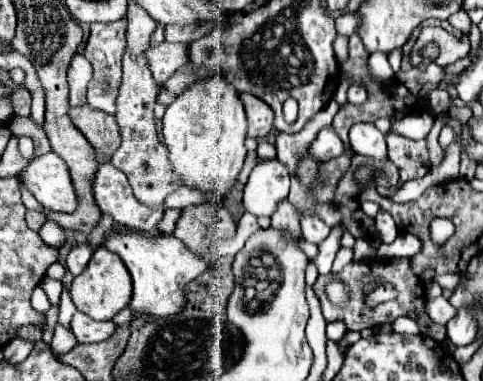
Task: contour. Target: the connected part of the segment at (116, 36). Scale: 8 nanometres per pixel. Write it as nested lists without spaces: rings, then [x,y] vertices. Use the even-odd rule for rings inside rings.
[[[117,20],[111,24],[91,24],[91,36],[83,50],[85,58],[93,64],[93,78],[87,86],[87,106],[93,110],[103,110],[105,114],[115,116],[115,98],[121,82],[121,58],[125,52],[125,30],[127,20]]]

